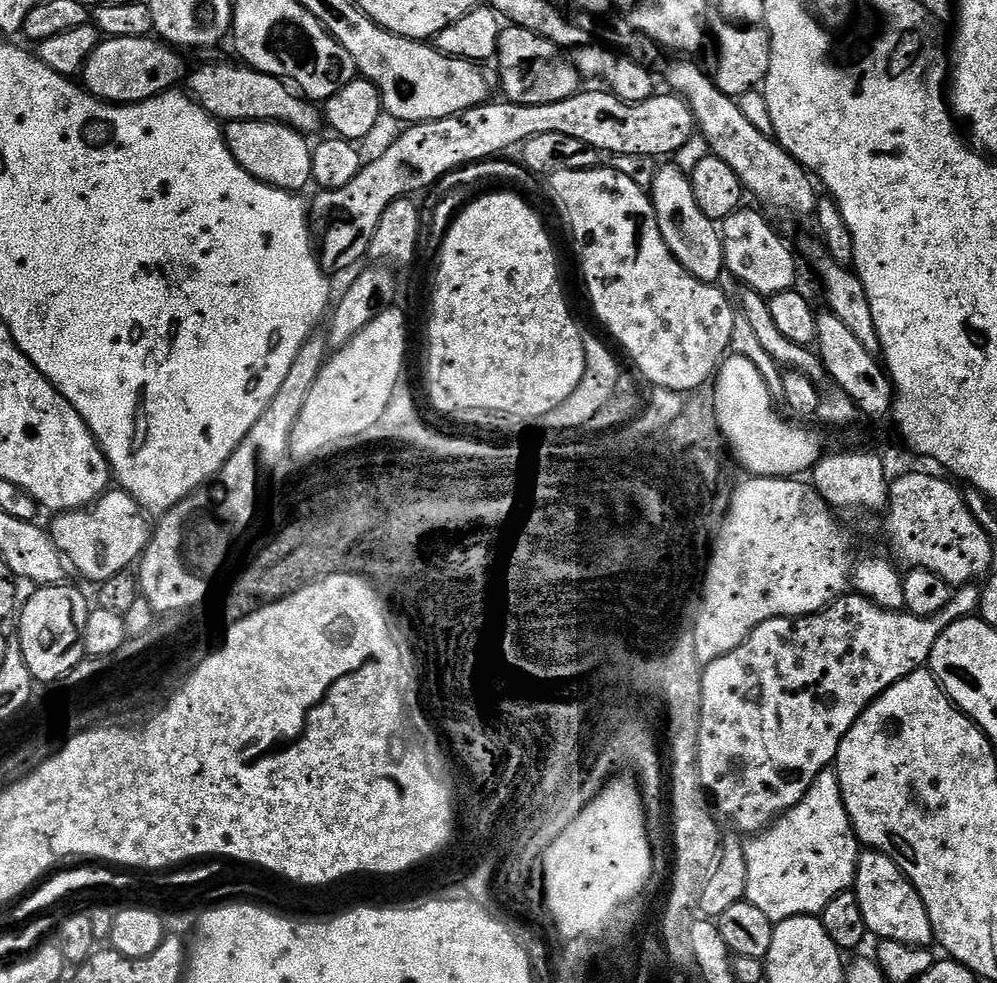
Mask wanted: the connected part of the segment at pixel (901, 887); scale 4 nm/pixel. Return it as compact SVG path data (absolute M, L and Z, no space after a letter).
M861 851L854 891L858 906L862 906L862 918L866 918L866 926L873 937L876 935L880 940L893 940L913 946L928 946L933 943L930 914L926 914L926 906L918 890L886 854Z

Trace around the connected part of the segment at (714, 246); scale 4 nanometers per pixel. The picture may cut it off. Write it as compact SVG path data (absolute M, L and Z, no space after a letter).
M675 164L662 167L650 187L655 217L662 233L663 241L679 264L701 283L717 283L724 274L724 245L721 242L719 227L706 218L694 198L692 181Z

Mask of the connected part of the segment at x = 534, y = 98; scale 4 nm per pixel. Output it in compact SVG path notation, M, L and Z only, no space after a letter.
M515 26L501 27L498 46L494 57L494 65L500 71L500 88L504 91L503 99L514 104L529 104L530 106L542 106L550 102L562 102L570 98L582 88L582 77L572 67L571 59L545 36L534 34L534 30L526 30Z

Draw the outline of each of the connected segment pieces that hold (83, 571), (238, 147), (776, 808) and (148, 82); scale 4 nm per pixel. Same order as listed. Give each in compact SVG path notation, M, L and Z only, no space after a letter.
M112 488L100 496L90 508L59 513L48 528L51 540L65 561L79 574L99 584L119 572L127 571L143 555L151 540L152 528L140 504L128 492Z
M234 120L223 129L228 150L246 171L262 183L272 188L281 188L283 192L299 193L312 180L312 148L305 137L289 128L287 124L276 124L273 120Z
M973 582L961 584L952 593L952 600L938 614L933 616L915 616L907 610L892 611L884 609L881 604L876 604L867 596L859 594L845 594L822 611L816 612L813 616L774 618L762 622L738 646L738 650L730 650L722 654L714 662L703 665L702 668L702 710L700 711L700 729L698 730L698 775L700 776L700 787L710 797L714 805L714 812L725 825L729 824L736 832L748 832L755 834L769 828L776 823L784 813L789 812L810 790L814 778L825 771L835 761L838 754L838 746L842 746L842 738L858 722L858 718L869 708L877 696L882 695L887 688L894 686L902 678L906 678L911 672L921 671L931 661L934 642L938 642L940 635L948 629L955 620L967 620L977 615L980 607L981 585Z
M104 38L84 64L83 87L96 99L110 104L137 104L173 91L185 75L181 53L156 38Z

